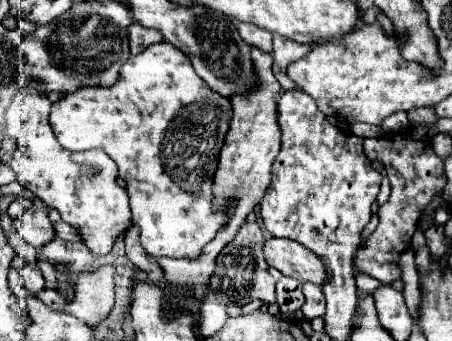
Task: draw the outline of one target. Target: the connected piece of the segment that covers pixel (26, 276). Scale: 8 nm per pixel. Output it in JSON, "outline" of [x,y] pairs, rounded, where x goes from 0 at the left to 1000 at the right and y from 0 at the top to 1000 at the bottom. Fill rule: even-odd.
{"outline":[[[51,777],[42,801],[46,801],[51,842],[64,848],[73,865],[82,865],[86,853],[100,848],[100,818],[95,818],[95,801],[82,777]]]}

